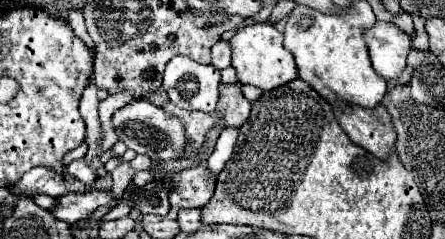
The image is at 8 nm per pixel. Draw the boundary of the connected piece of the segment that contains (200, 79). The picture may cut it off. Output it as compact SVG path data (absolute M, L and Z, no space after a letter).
M185 55L173 57L165 69L163 89L169 101L187 111L211 113L219 101L221 73L213 65L201 65Z

